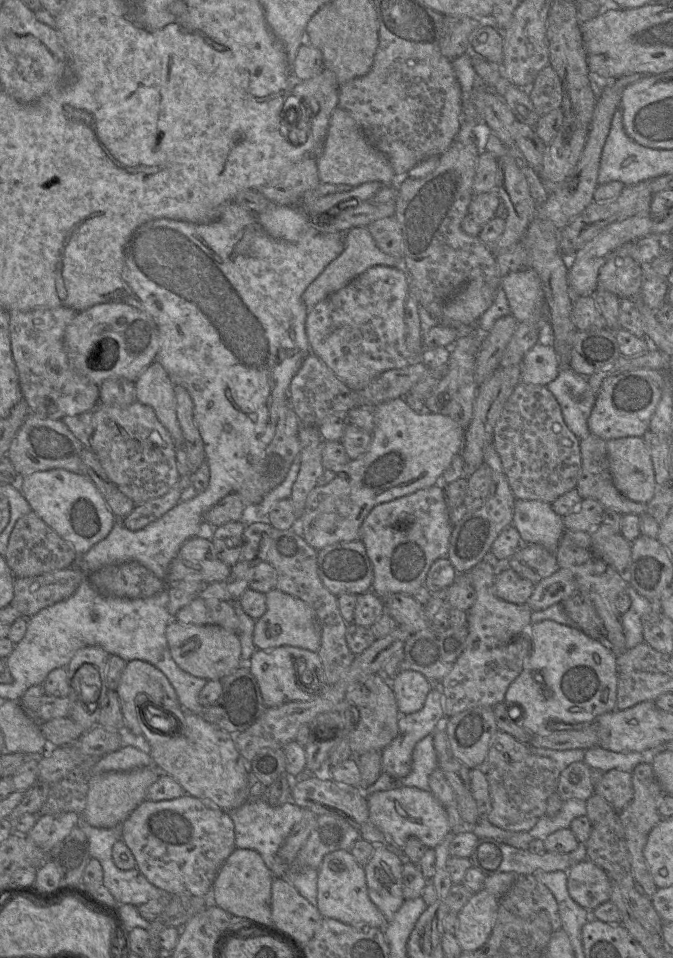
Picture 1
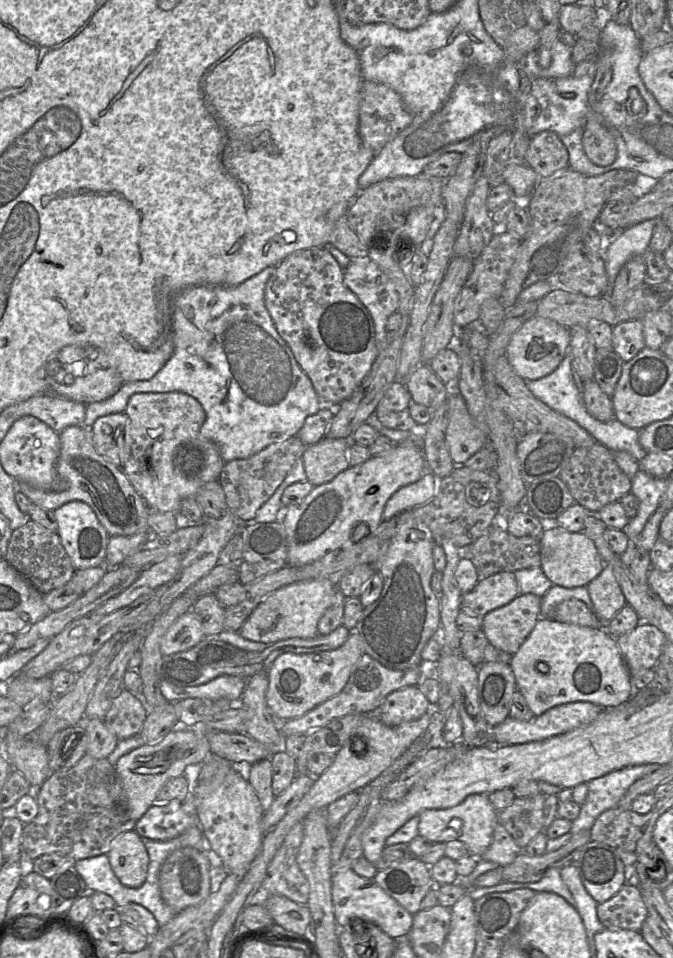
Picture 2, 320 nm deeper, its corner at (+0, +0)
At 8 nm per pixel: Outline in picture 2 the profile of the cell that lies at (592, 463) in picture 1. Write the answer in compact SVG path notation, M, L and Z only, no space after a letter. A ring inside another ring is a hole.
M598 442L591 447L576 447L558 477L567 485L575 502L591 512L598 512L606 504L619 501L632 486L631 478L617 465L614 452Z

